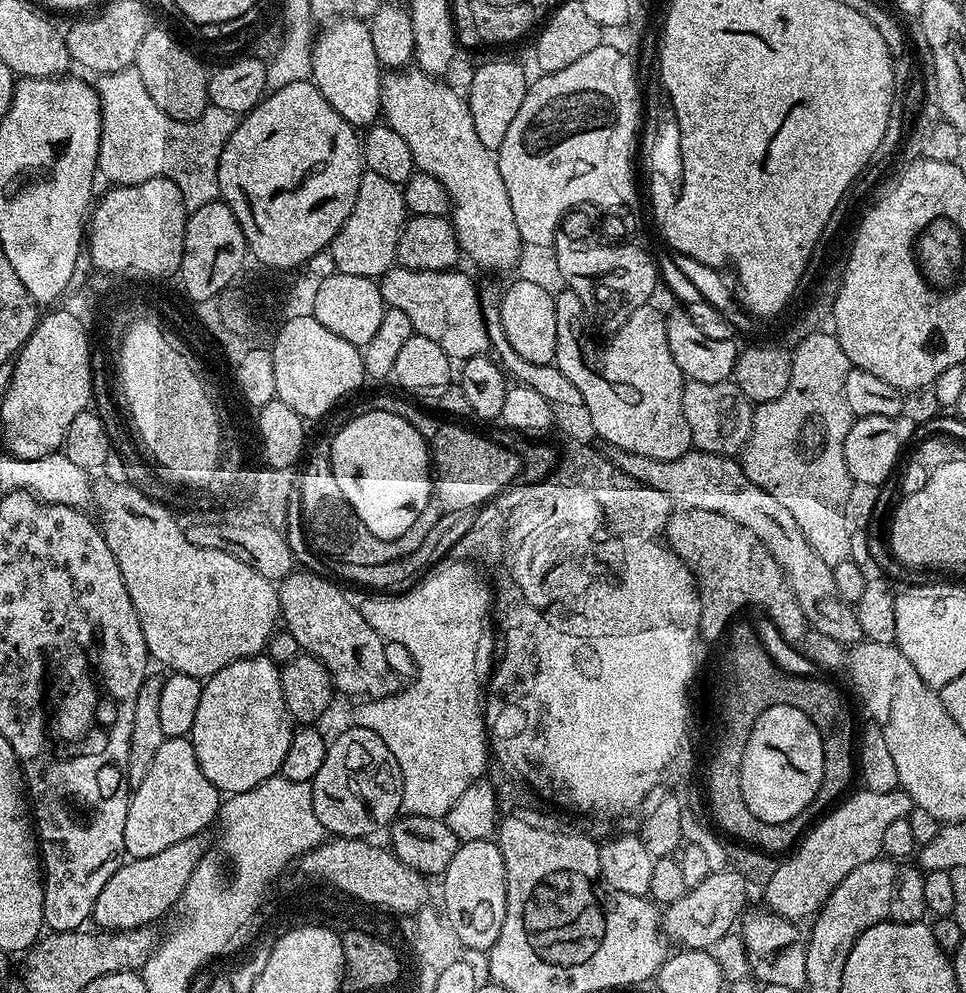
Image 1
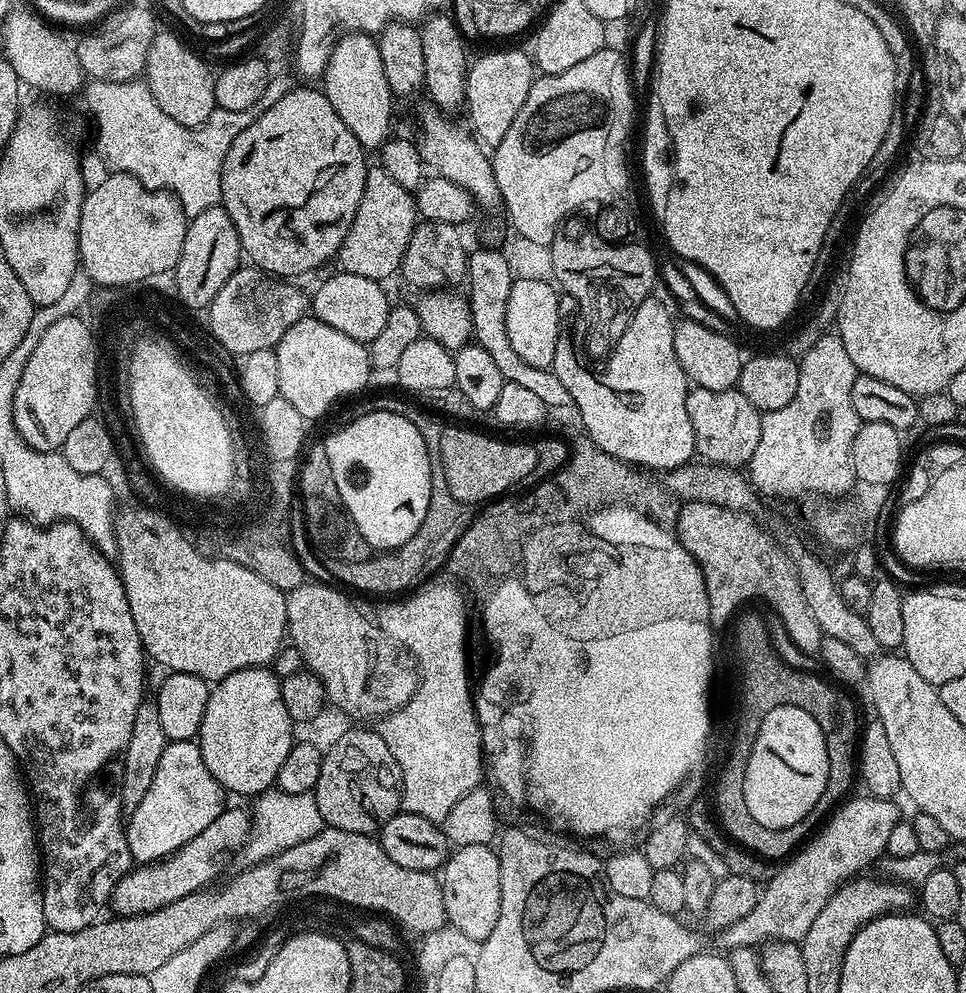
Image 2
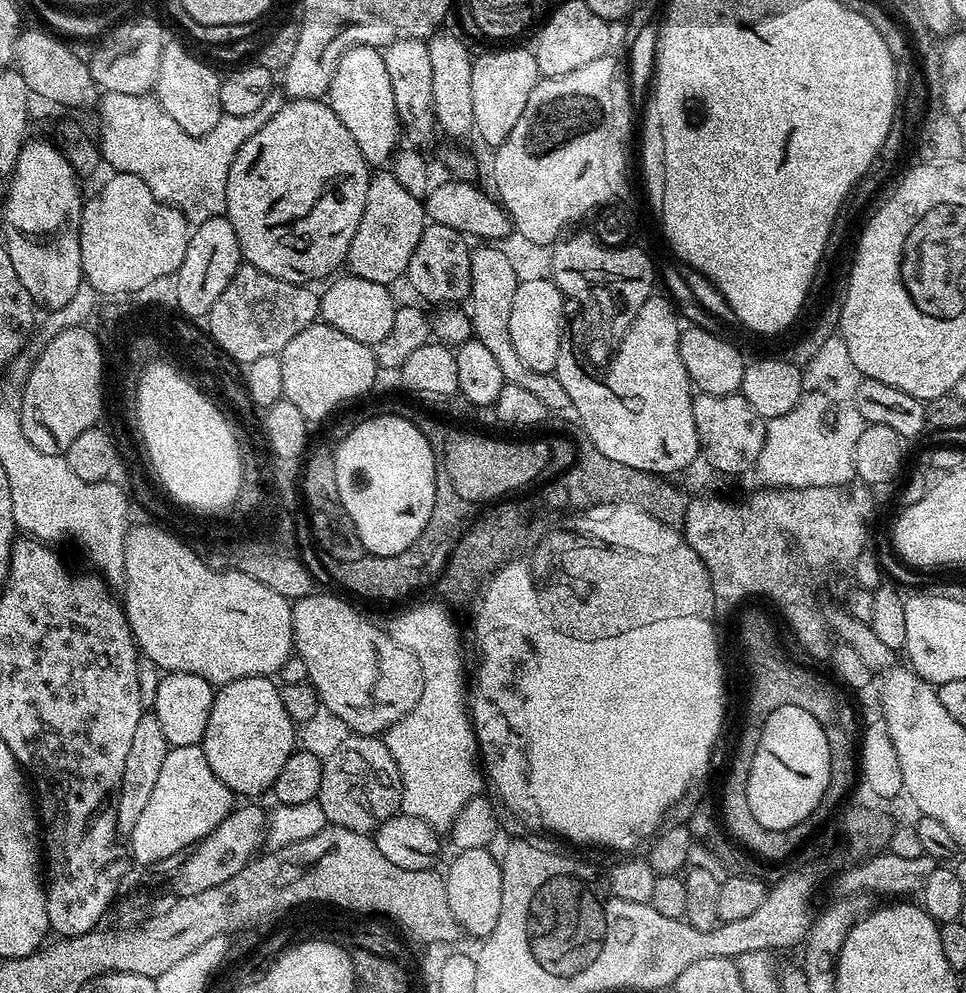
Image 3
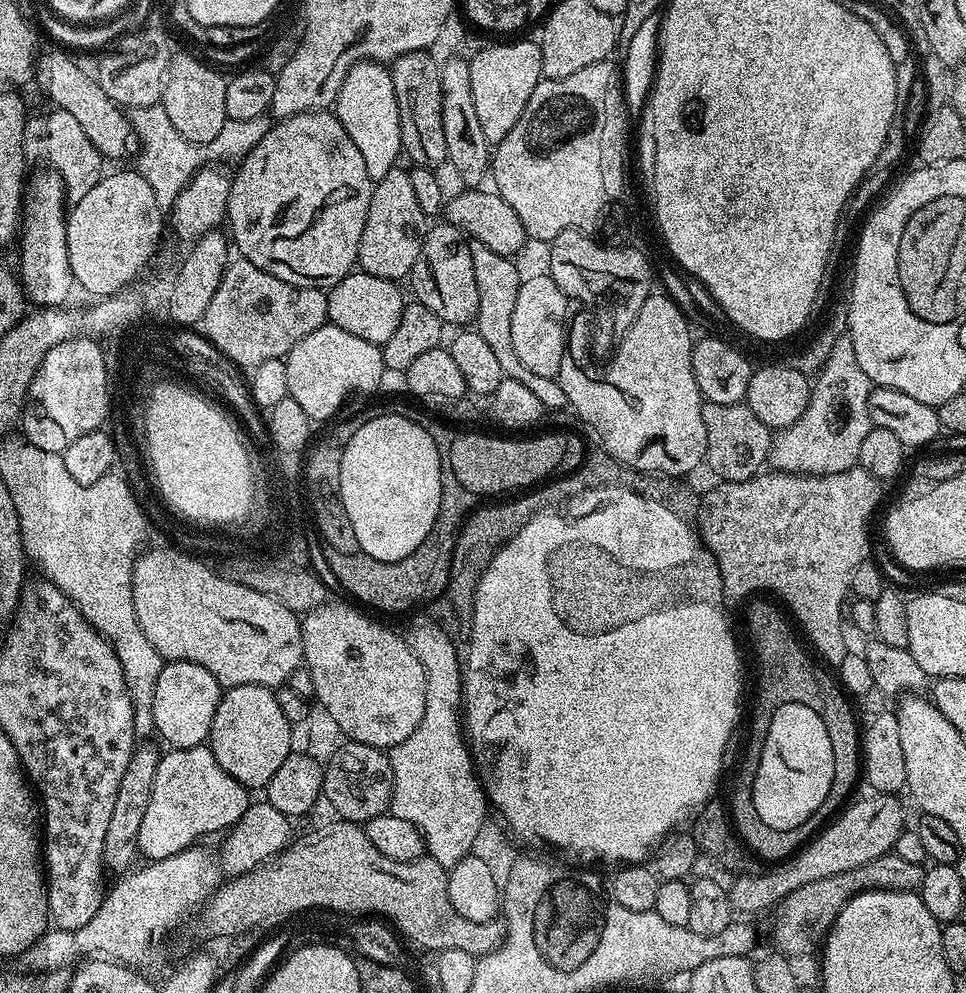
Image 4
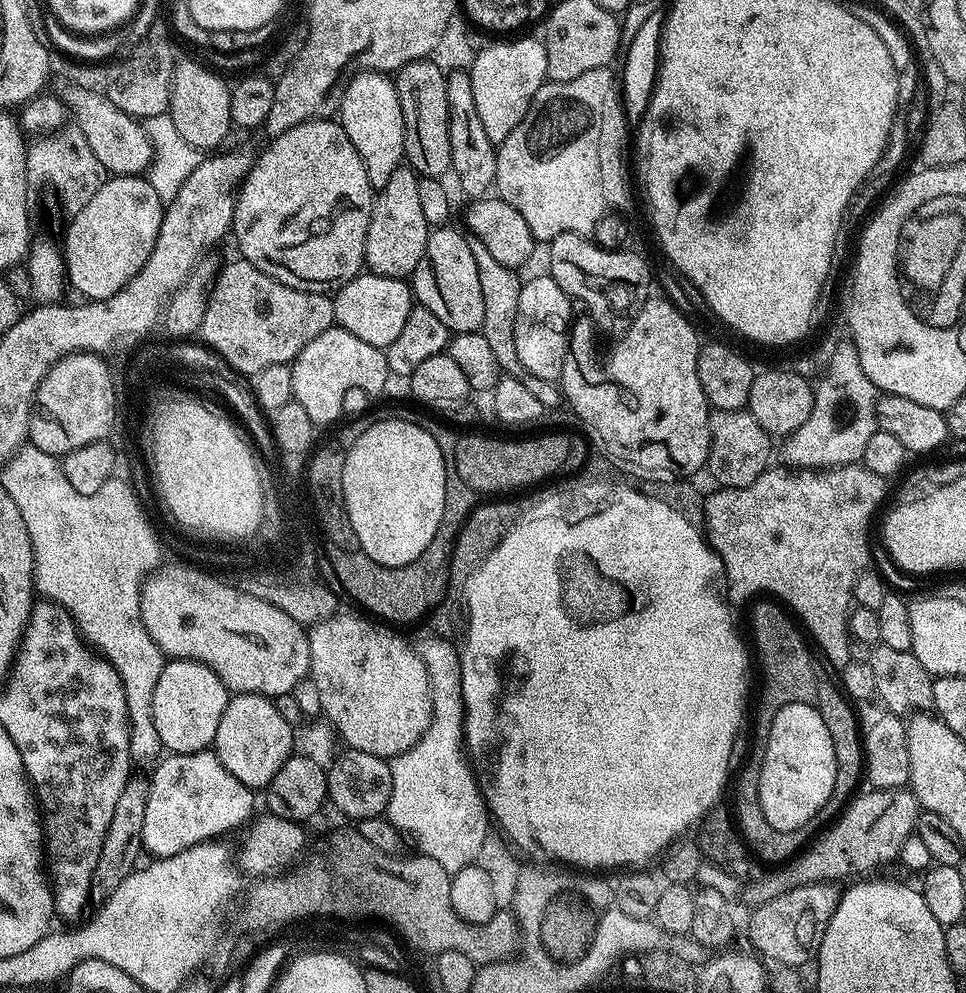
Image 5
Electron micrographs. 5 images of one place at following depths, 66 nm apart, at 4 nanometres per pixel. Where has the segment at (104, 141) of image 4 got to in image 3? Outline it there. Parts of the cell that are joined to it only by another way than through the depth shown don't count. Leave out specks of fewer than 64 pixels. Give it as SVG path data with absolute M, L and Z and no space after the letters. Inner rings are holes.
M25 27L16 37L14 64L22 74L28 90L49 97L64 110L65 108L84 108L87 104L95 105L98 100L98 87L91 77L87 59L84 56L80 57L71 48L73 45L65 42L59 35L43 27L35 27Z

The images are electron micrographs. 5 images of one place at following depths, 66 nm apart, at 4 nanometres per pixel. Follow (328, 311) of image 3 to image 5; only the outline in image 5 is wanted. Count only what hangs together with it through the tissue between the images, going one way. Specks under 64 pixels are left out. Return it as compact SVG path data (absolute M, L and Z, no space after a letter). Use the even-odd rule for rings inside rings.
M361 274L338 289L332 305L339 327L354 334L354 338L362 338L362 342L383 350L398 338L406 318L410 318L410 310L414 307L412 285L401 277Z

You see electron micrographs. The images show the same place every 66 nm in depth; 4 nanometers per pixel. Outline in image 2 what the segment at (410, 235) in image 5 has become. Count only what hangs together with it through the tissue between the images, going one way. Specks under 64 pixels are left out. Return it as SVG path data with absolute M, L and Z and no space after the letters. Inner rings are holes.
M380 166L369 167L358 214L338 253L339 271L388 282L392 275L395 277L400 271L402 254L406 254L406 242L410 242L410 234L414 234L417 223L415 195L394 182Z

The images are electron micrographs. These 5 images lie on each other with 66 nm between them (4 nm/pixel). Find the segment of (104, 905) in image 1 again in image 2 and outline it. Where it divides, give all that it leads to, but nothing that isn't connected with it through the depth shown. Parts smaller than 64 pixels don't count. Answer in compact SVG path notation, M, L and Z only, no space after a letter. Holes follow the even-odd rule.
M225 807L224 811L202 830L186 846L176 852L156 860L152 864L142 864L133 867L131 872L120 879L118 886L114 886L110 908L117 917L141 916L147 912L158 910L162 906L170 906L170 902L178 902L178 898L186 898L191 892L207 889L208 884L228 864L232 852L245 847L250 831L250 816L240 808Z

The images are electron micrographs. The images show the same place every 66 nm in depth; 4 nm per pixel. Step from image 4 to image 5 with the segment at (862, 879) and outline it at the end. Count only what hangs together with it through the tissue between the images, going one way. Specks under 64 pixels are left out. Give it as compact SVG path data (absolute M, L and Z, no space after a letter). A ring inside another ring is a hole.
M816 883L798 886L796 889L787 890L786 893L769 895L765 904L760 904L752 912L752 917L748 920L748 940L753 944L755 951L759 953L765 961L773 960L774 965L785 968L799 969L800 964L804 964L813 959L820 950L822 934L834 914L834 910L840 901L841 889L835 883Z

